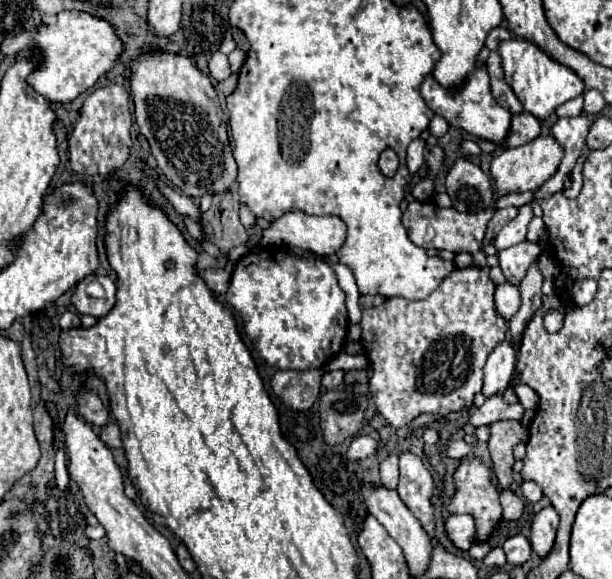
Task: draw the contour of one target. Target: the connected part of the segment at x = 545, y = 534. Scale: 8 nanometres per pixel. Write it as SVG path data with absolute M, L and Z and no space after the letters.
M543 507L535 517L531 525L531 545L533 551L539 557L545 557L551 551L551 545L555 541L555 533L559 527L559 515L555 507Z

